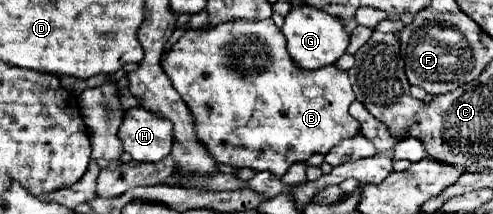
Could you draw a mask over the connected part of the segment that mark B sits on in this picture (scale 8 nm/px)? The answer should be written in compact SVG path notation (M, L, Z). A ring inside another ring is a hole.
M270 18L260 22L236 20L214 28L188 30L172 50L164 54L162 68L192 112L198 140L210 150L216 162L234 168L270 170L282 178L292 164L304 162L312 154L328 154L340 140L360 132L358 120L348 114L348 106L356 100L348 72L340 72L336 66L324 66L320 70L296 68L286 52L284 34Z

